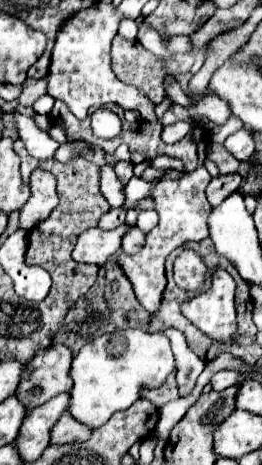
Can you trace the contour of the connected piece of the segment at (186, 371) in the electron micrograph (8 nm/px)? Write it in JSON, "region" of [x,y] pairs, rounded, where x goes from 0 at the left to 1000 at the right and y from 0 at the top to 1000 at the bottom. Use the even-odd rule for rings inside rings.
{"region":[[[626,710],[626,718],[649,731],[672,770],[672,822],[687,834],[687,852],[710,852],[740,834],[756,804],[779,796],[779,778],[763,778],[763,770],[748,770],[748,761],[718,753],[718,740],[679,710]]]}

